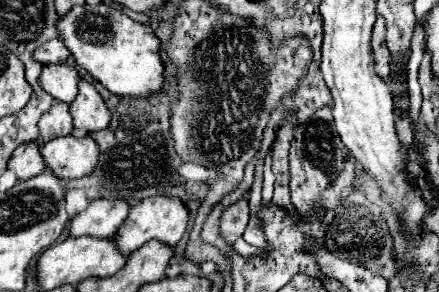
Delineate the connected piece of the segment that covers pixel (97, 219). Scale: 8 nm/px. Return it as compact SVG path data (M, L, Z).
M96 199L70 221L70 235L112 237L128 217L130 203L122 199Z

